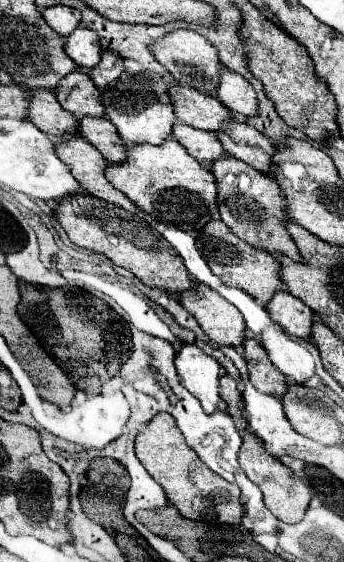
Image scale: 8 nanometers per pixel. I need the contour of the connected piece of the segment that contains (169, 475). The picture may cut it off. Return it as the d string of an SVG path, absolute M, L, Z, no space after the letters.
M157 414L135 440L135 452L141 464L153 474L153 478L163 486L167 500L179 508L179 512L189 520L199 522L219 522L219 524L239 524L243 520L243 504L239 500L241 490L237 484L231 484L211 472L195 450L191 450L177 428L171 414Z

